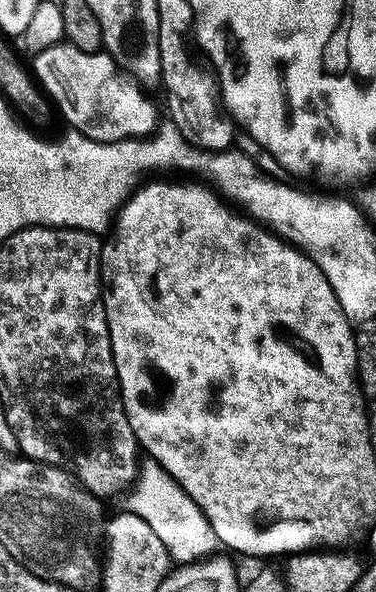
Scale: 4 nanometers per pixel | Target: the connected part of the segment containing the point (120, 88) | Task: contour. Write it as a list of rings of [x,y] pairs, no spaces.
[[[69,44],[44,48],[44,52],[33,55],[32,73],[48,95],[51,103],[56,107],[57,113],[59,110],[66,117],[67,123],[65,125],[97,142],[123,142],[126,138],[149,135],[159,121],[153,104],[142,95],[143,89],[119,70],[114,59],[105,52],[89,54],[88,52],[80,52],[80,48]]]

